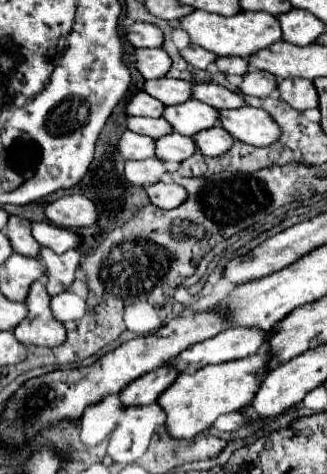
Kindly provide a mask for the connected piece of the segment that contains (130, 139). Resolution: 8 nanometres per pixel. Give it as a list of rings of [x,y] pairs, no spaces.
[[[126,131],[120,137],[118,149],[126,159],[148,159],[156,153],[156,139],[148,135]]]

